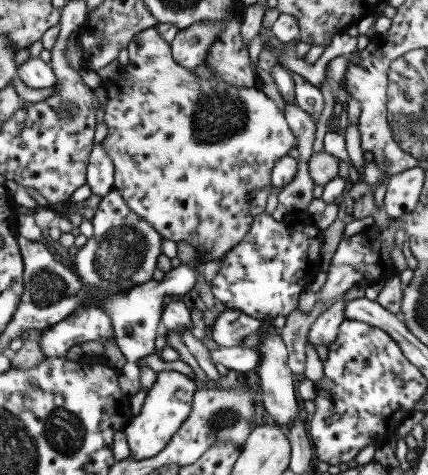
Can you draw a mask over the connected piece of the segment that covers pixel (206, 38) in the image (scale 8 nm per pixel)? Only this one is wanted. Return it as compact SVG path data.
M195 22L178 30L171 44L171 54L177 64L193 70L207 59L213 41L219 39L219 28L211 22Z

